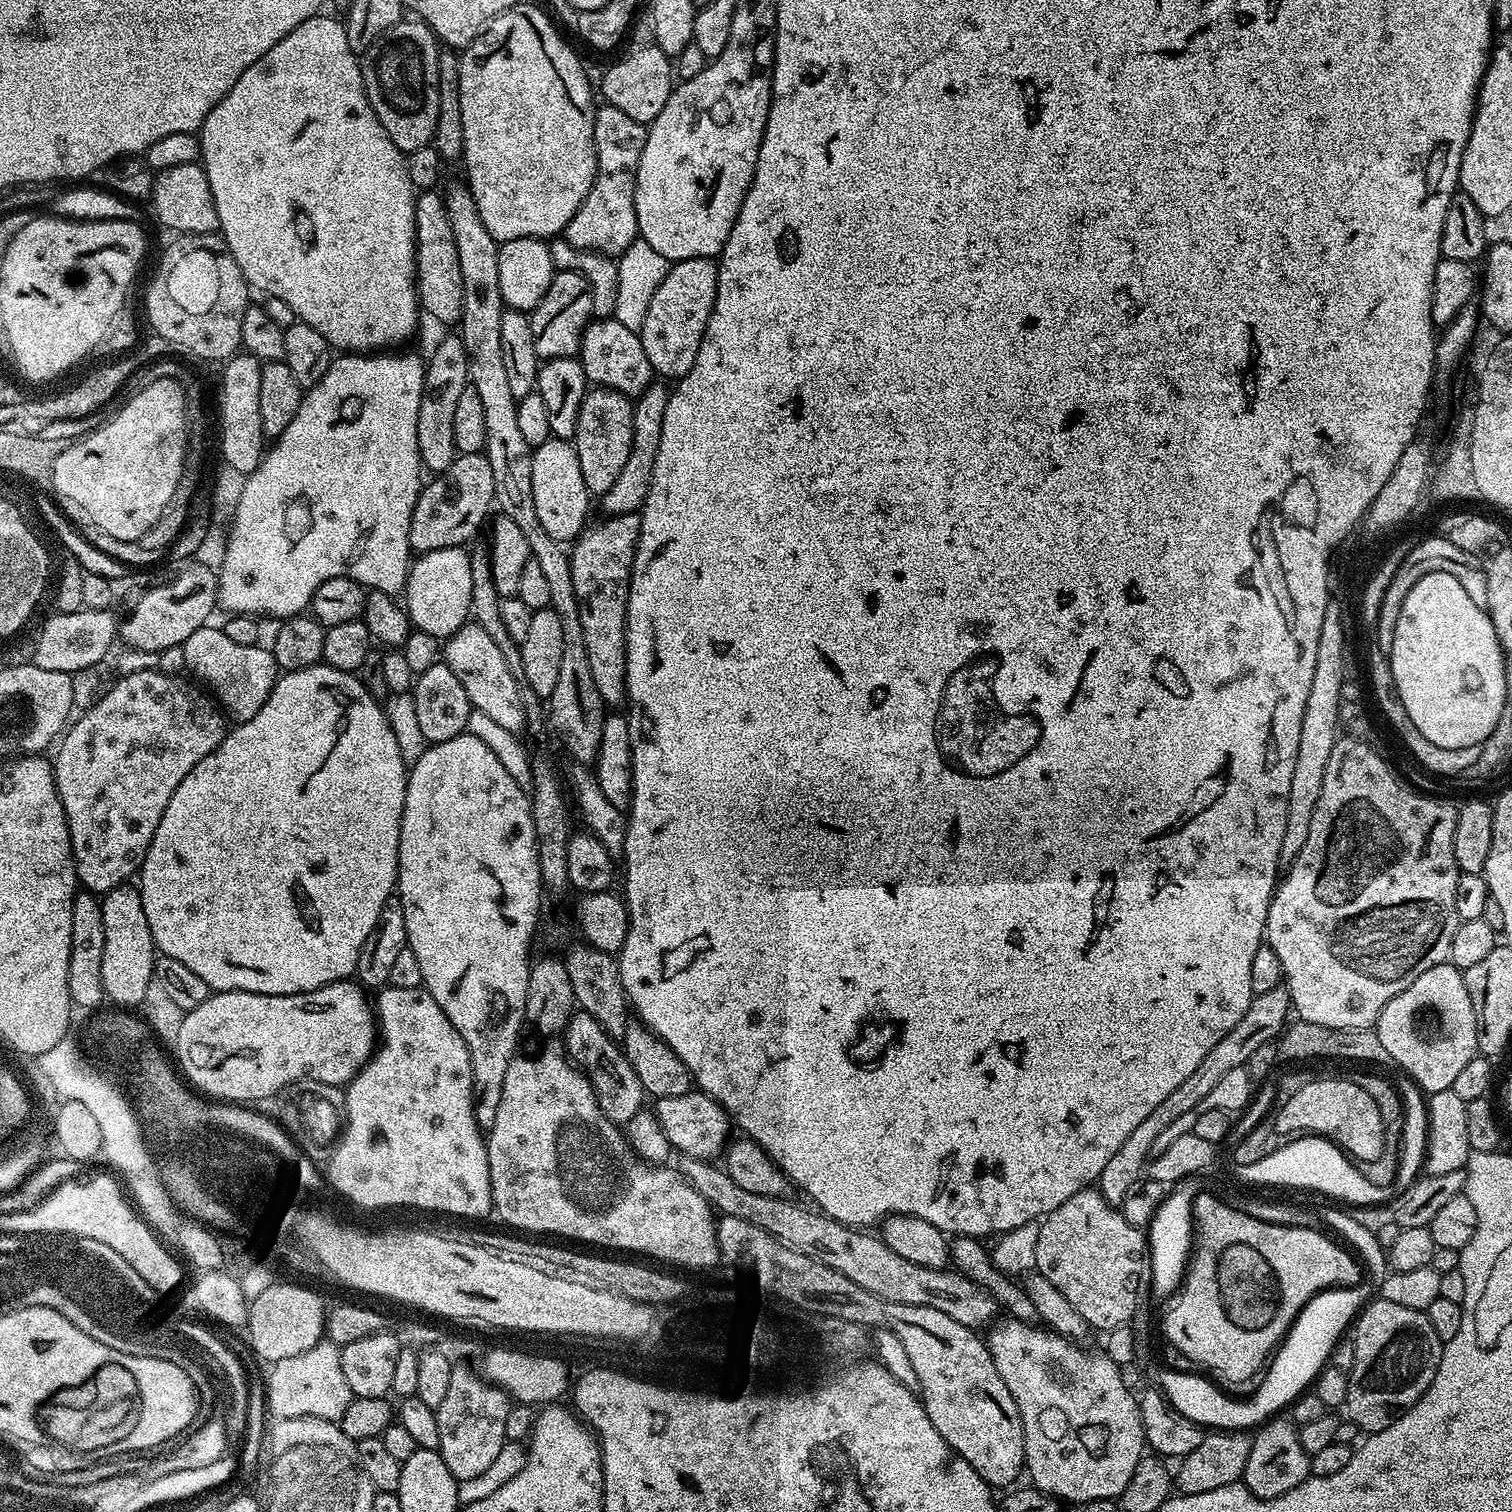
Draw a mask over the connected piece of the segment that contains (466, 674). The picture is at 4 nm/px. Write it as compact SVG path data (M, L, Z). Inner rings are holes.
M469 622L454 635L447 637L442 648L442 660L450 666L450 670L454 670L454 674L458 674L458 682L462 682L466 689L466 698L470 698L475 711L486 714L486 718L498 722L498 726L503 726L506 730L523 733L528 716L524 713L524 700L520 697L521 681L514 668L512 673L512 668L508 665L503 650L496 645L495 638L482 625Z

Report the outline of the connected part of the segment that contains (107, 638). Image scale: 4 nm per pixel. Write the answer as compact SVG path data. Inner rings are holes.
M111 611L90 612L59 612L40 628L40 633L34 639L32 663L42 666L42 670L58 670L74 673L83 667L103 661L111 650L112 643L118 640L118 620L112 617Z

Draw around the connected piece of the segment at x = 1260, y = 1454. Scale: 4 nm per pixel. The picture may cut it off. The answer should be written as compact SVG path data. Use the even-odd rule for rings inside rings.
M1269 1419L1255 1429L1250 1446L1250 1458L1246 1458L1242 1482L1254 1495L1263 1500L1278 1498L1294 1490L1294 1486L1308 1479L1312 1470L1312 1458L1306 1450L1302 1450L1297 1425L1287 1419L1280 1419Z

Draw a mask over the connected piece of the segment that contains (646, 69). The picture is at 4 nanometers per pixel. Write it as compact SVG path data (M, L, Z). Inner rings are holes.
M655 46L636 48L629 56L622 57L617 64L610 65L604 72L604 81L600 84L601 90L604 91L603 99L607 103L618 106L622 114L645 126L658 118L658 114L662 114L662 106L666 106L673 87L673 61Z

